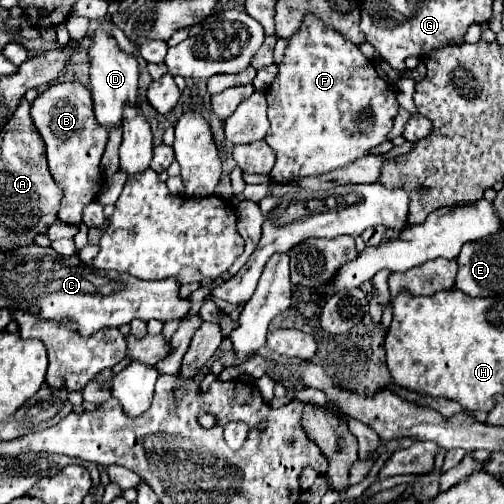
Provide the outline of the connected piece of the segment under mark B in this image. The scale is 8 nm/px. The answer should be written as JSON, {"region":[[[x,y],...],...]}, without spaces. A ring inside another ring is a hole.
{"region":[[[57,82],[45,88],[31,104],[31,120],[45,142],[49,172],[65,192],[59,220],[79,224],[83,208],[99,196],[99,190],[106,181],[101,171],[101,156],[109,130],[97,124],[93,116],[91,92],[81,82]]]}

